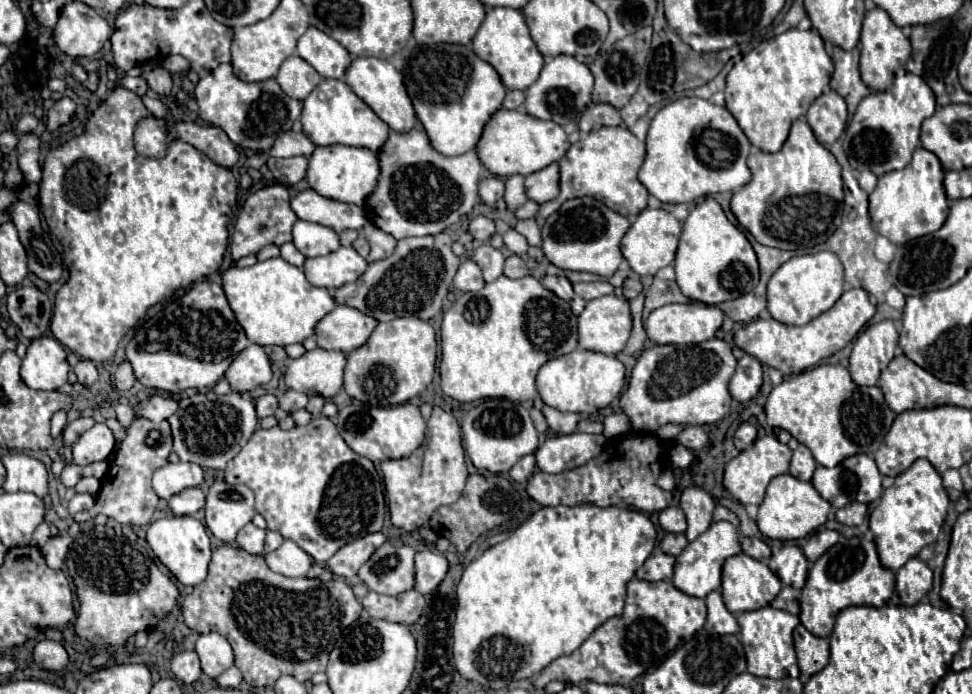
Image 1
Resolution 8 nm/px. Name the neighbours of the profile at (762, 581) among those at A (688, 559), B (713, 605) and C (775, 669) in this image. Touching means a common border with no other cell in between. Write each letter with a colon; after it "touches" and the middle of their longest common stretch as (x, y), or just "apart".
A: touches (723, 567)
B: touches (725, 605)
C: touches (753, 609)

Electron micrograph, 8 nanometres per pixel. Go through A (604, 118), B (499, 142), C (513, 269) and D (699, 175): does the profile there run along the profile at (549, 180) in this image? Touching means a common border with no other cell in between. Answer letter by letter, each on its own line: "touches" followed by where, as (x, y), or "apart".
A: apart
B: touches (542, 168)
C: apart
D: apart

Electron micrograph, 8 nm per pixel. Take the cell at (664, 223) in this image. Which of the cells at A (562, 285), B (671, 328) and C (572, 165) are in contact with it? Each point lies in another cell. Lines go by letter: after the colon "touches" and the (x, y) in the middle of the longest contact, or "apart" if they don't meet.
A: apart
B: apart
C: touches (639, 213)

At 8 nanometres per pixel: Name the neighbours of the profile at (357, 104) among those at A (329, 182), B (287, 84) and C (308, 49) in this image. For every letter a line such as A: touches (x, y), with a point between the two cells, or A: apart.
A: touches (348, 145)
B: touches (312, 90)
C: touches (332, 78)

